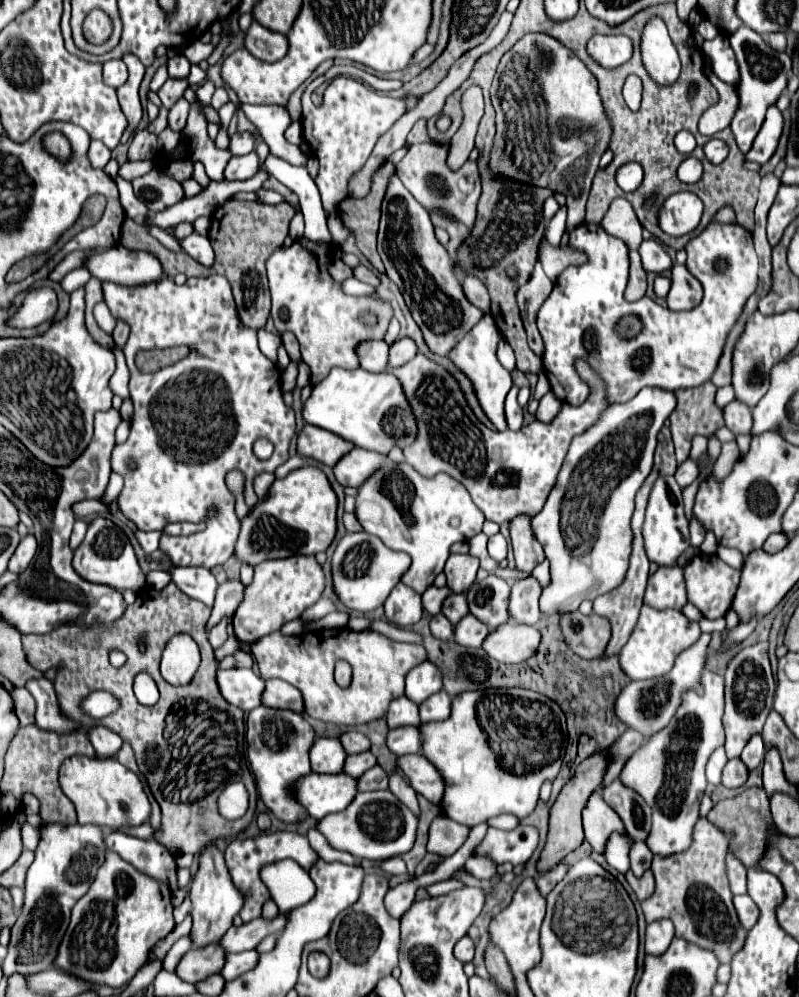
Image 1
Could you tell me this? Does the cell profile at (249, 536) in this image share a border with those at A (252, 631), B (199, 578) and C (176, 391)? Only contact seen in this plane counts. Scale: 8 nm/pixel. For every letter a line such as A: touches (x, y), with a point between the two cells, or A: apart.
A: touches (283, 558)
B: apart
C: touches (237, 537)

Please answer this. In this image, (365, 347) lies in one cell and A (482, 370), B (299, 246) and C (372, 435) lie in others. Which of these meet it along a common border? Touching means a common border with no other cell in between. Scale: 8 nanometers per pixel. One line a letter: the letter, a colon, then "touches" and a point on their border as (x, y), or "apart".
A: apart
B: touches (362, 341)
C: touches (370, 371)

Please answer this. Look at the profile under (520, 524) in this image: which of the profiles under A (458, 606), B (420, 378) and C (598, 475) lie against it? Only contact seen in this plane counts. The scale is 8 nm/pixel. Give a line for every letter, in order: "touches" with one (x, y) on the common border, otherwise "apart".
A: apart
B: touches (520, 513)
C: touches (537, 538)

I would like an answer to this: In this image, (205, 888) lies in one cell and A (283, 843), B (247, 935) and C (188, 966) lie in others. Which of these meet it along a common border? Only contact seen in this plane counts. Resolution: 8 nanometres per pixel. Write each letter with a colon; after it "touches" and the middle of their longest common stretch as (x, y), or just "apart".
A: touches (233, 882)
B: touches (223, 934)
C: touches (204, 945)

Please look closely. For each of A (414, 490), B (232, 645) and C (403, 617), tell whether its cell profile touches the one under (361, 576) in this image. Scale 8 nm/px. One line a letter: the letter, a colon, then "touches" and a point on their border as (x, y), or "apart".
A: touches (391, 548)
B: apart
C: touches (389, 594)

